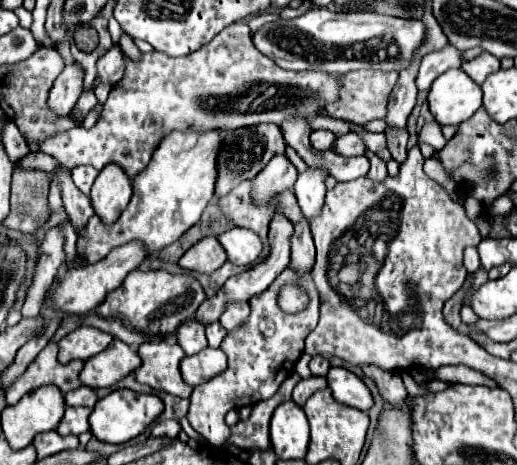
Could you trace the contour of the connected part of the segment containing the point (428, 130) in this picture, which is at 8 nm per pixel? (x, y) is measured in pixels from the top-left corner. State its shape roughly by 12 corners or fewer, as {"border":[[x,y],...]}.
{"border":[[437,122],[425,124],[419,132],[419,144],[441,148],[447,140]]}

